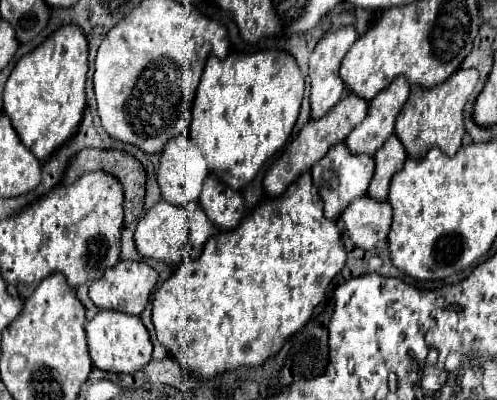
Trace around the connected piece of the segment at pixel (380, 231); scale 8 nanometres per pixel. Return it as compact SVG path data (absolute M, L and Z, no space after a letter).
M363 196L345 208L341 220L345 222L347 234L357 248L373 250L379 240L387 238L391 224L391 206L387 202Z

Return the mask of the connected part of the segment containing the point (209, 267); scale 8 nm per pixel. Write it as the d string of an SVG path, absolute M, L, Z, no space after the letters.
M305 172L283 196L259 204L243 218L239 228L211 236L197 260L185 260L177 266L153 298L151 318L157 340L189 376L199 380L215 378L243 366L261 366L281 350L291 334L307 324L315 306L325 298L329 284L343 270L345 258L341 232L333 220L323 216L323 200L317 194L311 174Z

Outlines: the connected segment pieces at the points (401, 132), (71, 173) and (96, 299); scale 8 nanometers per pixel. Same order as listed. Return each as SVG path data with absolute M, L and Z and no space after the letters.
M457 70L453 76L449 76L443 84L437 84L435 88L417 88L411 92L409 100L405 102L397 124L395 124L395 134L399 136L401 144L407 150L409 158L423 158L431 148L441 148L445 154L453 156L459 146L461 146L461 138L465 134L465 126L463 126L463 106L469 98L469 94L473 92L473 88L477 86L479 80L479 72L475 70Z
M85 148L71 160L71 164L63 176L63 184L71 184L79 176L83 176L83 172L95 172L95 170L103 170L103 172L111 174L123 184L123 190L125 190L125 224L137 222L143 214L143 196L145 196L145 170L143 170L141 162L137 158L133 158L131 154L127 154L125 150Z
M121 260L117 266L109 268L99 280L89 286L89 298L99 310L119 310L125 314L139 316L149 302L149 296L157 284L157 272L145 262L129 262Z

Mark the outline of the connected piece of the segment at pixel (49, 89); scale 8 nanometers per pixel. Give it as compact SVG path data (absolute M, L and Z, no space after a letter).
M75 24L61 26L39 48L25 54L13 68L5 84L3 108L25 148L29 148L41 162L71 138L75 128L79 128L87 104L87 70L87 40Z

